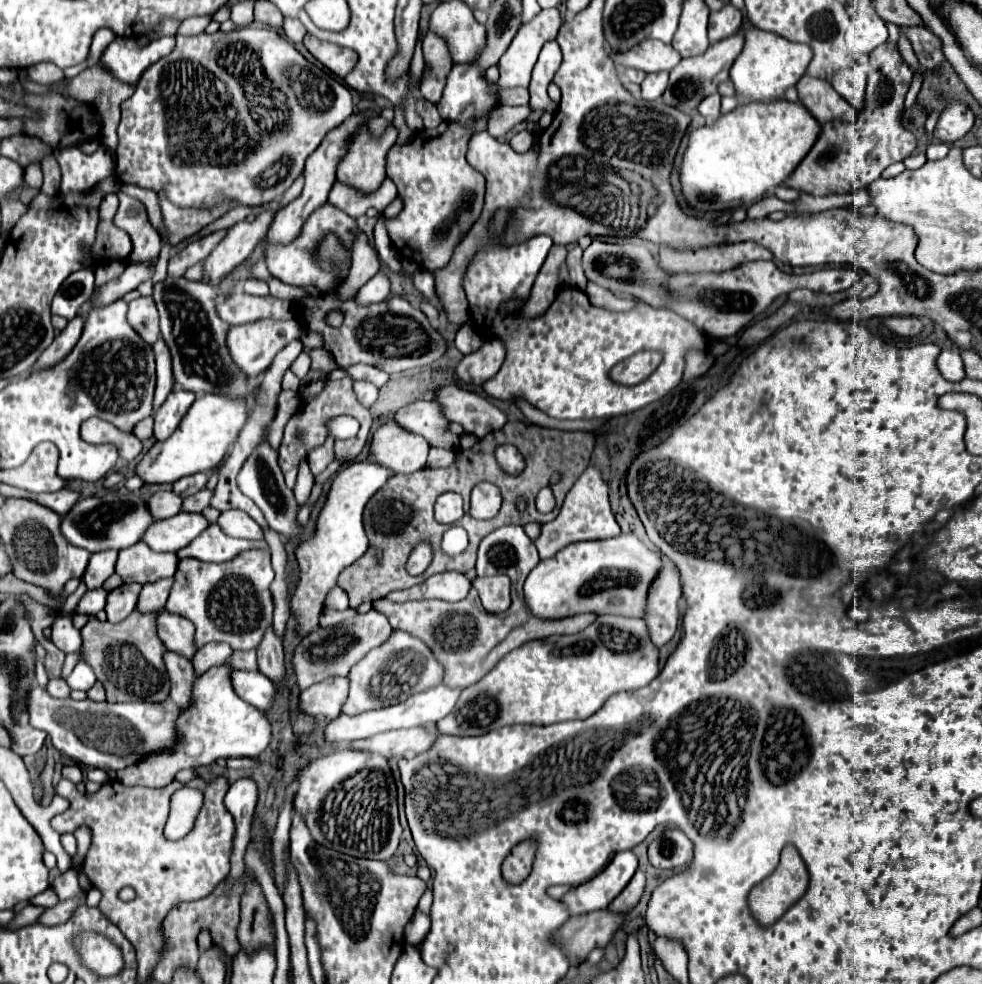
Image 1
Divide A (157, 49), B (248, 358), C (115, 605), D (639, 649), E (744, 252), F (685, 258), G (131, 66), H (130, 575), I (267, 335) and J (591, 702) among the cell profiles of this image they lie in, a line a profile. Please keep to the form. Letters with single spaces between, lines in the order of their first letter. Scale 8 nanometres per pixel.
A G
B I
C
D J
E F
H

